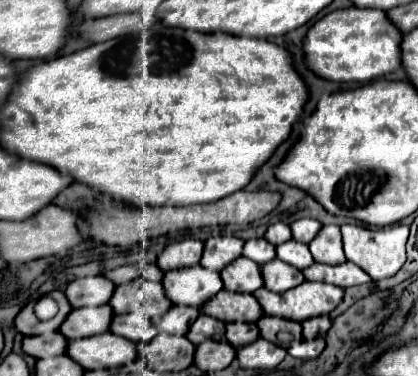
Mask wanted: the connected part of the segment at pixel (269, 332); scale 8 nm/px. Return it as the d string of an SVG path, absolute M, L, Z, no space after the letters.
M263 316L257 322L257 326L261 330L261 336L267 338L269 342L275 342L275 344L279 342L277 332L291 332L295 340L301 340L301 324L293 322L293 320L285 320L279 316Z

